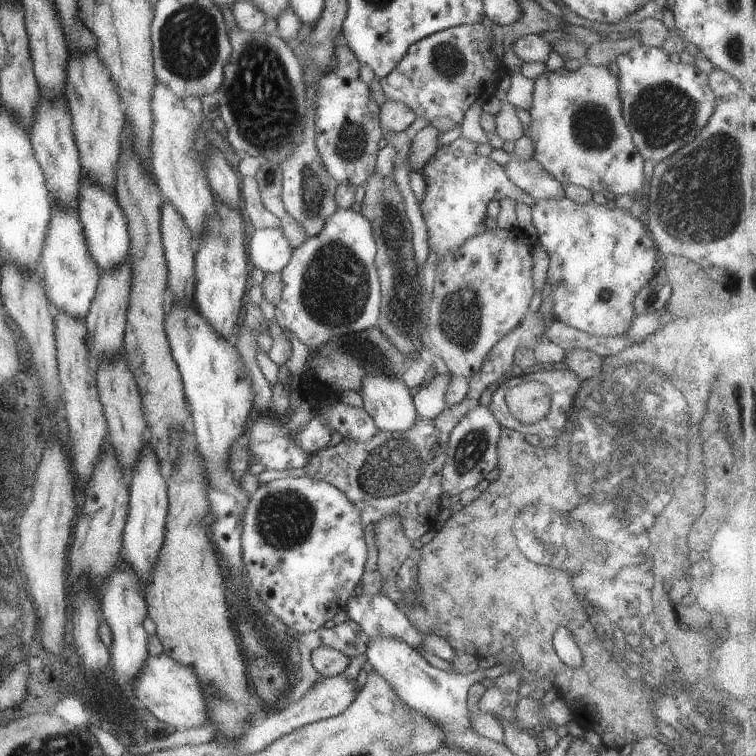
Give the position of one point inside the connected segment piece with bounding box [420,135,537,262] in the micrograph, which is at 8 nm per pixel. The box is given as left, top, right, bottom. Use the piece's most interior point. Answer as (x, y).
(460, 183)

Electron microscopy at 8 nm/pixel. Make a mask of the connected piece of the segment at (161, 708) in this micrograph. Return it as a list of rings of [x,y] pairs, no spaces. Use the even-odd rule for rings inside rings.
[[[169,655],[148,656],[130,690],[159,721],[177,730],[202,727],[209,722],[207,698],[200,678],[190,666],[177,662]]]

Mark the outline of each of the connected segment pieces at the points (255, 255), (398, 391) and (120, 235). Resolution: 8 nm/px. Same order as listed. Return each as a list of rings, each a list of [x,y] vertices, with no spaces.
[[[283,228],[253,230],[248,246],[248,261],[264,274],[276,274],[290,262],[293,248],[282,232]]]
[[[386,374],[366,376],[359,394],[363,398],[363,409],[372,417],[379,430],[402,433],[410,430],[418,418],[410,388],[400,377],[390,378]]]
[[[82,176],[80,190],[78,190],[78,216],[86,236],[90,256],[94,258],[100,271],[106,272],[114,266],[120,266],[126,260],[126,256],[129,256],[130,234],[124,210],[120,208],[115,192],[102,190],[102,186],[94,186],[90,176],[88,178]]]

